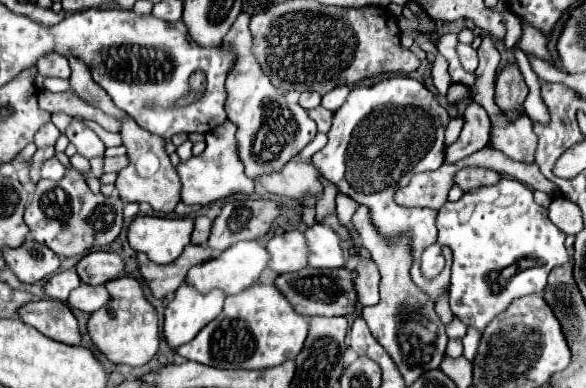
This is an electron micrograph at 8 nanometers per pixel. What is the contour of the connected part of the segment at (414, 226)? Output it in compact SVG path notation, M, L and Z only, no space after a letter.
M396 75L396 77L382 79L380 83L374 83L374 85L354 87L348 93L346 101L334 111L334 121L332 121L332 129L328 133L326 147L312 155L312 165L316 165L318 171L322 171L322 175L328 181L332 181L344 195L348 195L356 203L370 207L372 221L382 235L386 235L388 239L394 239L406 231L410 231L414 235L414 239L412 239L412 255L414 255L412 279L430 297L434 297L434 301L438 301L442 289L450 287L450 265L452 265L452 251L448 247L444 247L442 249L444 259L446 259L444 271L440 271L440 275L436 279L424 279L424 275L420 271L420 255L424 253L424 249L428 245L434 245L438 241L438 229L436 229L438 211L420 209L420 207L408 207L408 209L400 207L394 201L394 193L402 185L408 185L412 175L422 173L422 171L434 171L444 163L444 153L446 153L444 131L446 131L448 121L450 121L450 117L448 117L446 109L440 107L438 99L418 79L412 79L406 75Z

